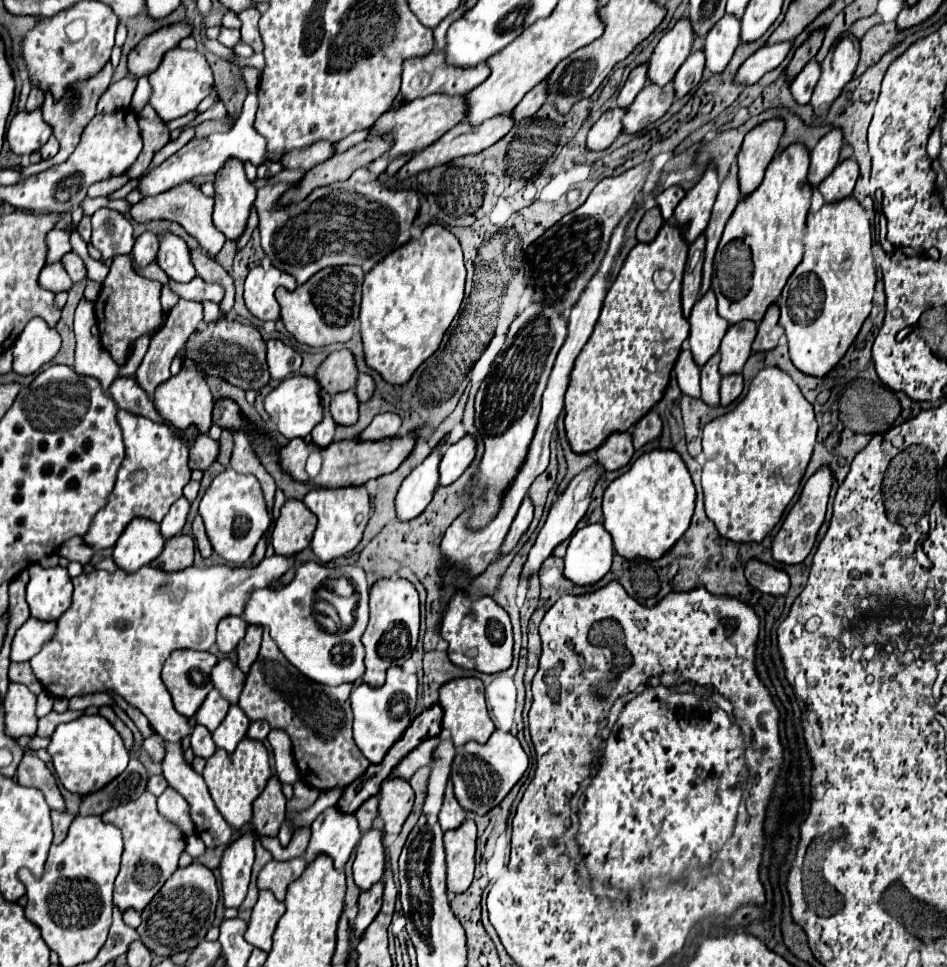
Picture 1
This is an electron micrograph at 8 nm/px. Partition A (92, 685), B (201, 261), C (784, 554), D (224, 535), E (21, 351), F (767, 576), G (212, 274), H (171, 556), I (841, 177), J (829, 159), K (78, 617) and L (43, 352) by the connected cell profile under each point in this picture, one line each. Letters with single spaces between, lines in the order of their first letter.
A K
B G
C
D
E L
F
H
I
J

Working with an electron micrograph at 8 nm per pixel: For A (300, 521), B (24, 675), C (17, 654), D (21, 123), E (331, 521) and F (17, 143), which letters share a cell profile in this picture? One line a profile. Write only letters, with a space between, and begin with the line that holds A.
A
B
C
D F
E

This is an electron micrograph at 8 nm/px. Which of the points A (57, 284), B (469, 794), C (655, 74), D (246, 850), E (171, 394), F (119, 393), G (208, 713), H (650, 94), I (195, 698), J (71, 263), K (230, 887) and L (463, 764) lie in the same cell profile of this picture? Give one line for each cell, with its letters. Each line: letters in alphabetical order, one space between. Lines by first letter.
A
B L
C
D K
E
F
G
H
I
J

